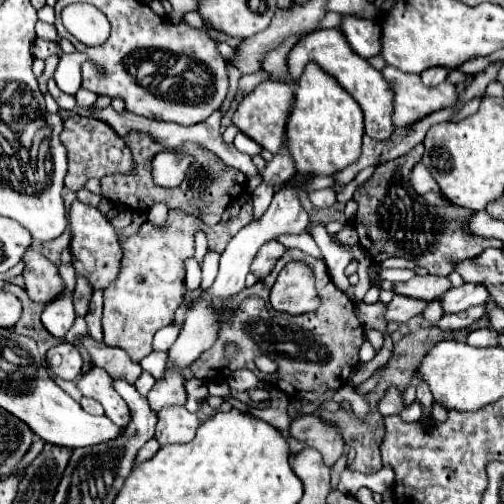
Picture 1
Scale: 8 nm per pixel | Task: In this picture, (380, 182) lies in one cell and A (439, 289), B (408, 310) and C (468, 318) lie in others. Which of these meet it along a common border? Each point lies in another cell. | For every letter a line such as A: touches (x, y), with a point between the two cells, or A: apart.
A: touches (438, 275)
B: apart
C: apart

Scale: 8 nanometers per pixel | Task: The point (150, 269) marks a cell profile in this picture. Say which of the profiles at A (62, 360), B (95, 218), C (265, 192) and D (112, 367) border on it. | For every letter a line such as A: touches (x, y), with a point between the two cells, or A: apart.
A: apart
B: touches (120, 265)
C: touches (252, 208)
D: touches (123, 350)

